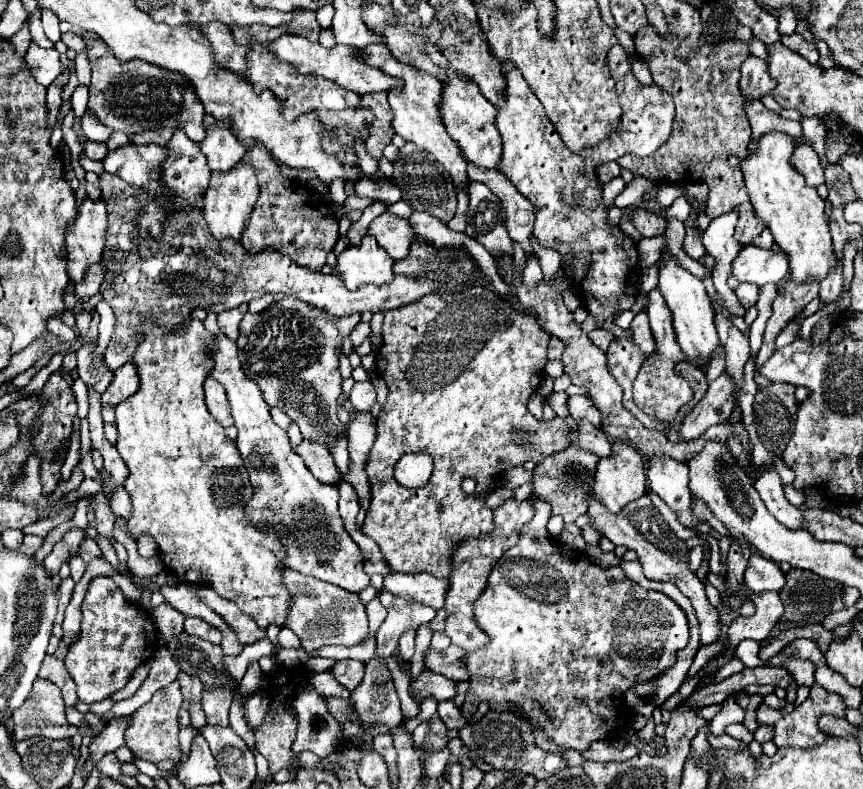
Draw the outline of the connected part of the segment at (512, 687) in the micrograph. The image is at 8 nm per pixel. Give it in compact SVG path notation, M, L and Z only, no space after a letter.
M539 499L533 501L533 511L535 517L521 529L521 537L519 543L515 547L511 547L501 561L495 565L493 573L489 575L489 585L483 591L483 595L475 601L475 619L479 623L479 627L489 635L489 643L467 655L467 669L471 673L469 679L469 695L467 701L463 705L463 711L475 715L481 703L487 703L491 711L515 711L519 715L523 715L527 721L531 721L535 725L535 729L541 729L545 733L547 739L551 739L557 747L561 749L573 749L573 751L587 751L591 747L593 741L606 741L610 735L618 734L629 723L629 717L624 708L618 707L615 703L614 696L601 695L625 695L627 689L635 687L635 683L651 683L651 679L655 679L655 675L661 675L663 671L667 671L667 667L671 667L671 663L675 663L675 655L687 647L689 641L689 625L687 625L687 617L685 613L671 603L671 599L667 599L667 595L659 593L659 591L649 591L639 587L637 583L633 583L625 571L621 567L609 567L603 569L595 563L589 561L589 557L581 551L573 551L567 549L563 545L559 545L557 541L549 541L549 533L547 533L547 521L551 517L551 507Z

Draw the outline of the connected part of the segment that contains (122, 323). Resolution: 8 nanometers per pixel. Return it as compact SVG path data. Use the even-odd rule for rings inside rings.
M121 197L107 205L109 209L109 231L105 237L107 261L101 263L105 277L101 283L103 301L115 313L113 337L105 351L107 367L119 369L123 363L131 361L135 355L135 343L139 343L139 323L151 319L157 327L171 331L175 325L183 323L193 309L203 307L205 311L225 311L241 303L249 303L265 293L285 293L293 295L305 303L311 303L331 315L343 317L363 311L387 311L403 307L417 301L419 297L439 291L437 279L427 277L405 277L397 275L387 287L359 287L359 291L349 291L339 275L323 275L307 271L293 263L287 255L265 249L257 255L249 255L239 241L225 239L217 243L207 233L207 223L201 211L181 211L167 219L163 239L139 239L133 235L133 221L139 207L151 199ZM141 259L141 265L117 265Z

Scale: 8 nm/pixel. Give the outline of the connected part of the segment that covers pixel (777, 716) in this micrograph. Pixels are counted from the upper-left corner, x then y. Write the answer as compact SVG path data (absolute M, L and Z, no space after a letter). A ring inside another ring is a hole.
M813 685L811 687L811 693L809 697L793 709L793 713L781 717L781 709L771 709L767 705L761 705L759 711L757 711L757 721L761 725L773 725L775 727L775 737L773 741L777 743L777 747L783 747L783 745L797 745L797 747L815 747L819 743L823 743L827 739L827 735L823 731L819 731L817 727L817 719L819 715L823 713L831 713L831 715L837 715L837 717L845 717L845 709L847 705L843 703L843 699L837 695L837 693L831 693L831 691L825 691L821 689L819 685Z

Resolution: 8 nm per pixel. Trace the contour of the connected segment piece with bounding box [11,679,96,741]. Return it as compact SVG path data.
M37 679L35 681L31 695L25 699L25 703L19 709L13 711L11 719L13 719L13 737L19 739L19 741L27 739L27 737L35 737L35 735L49 737L49 739L63 739L63 737L73 737L73 735L96 736L90 726L73 727L73 725L67 723L65 703L63 703L61 691L59 691L59 687L55 687L47 679Z

